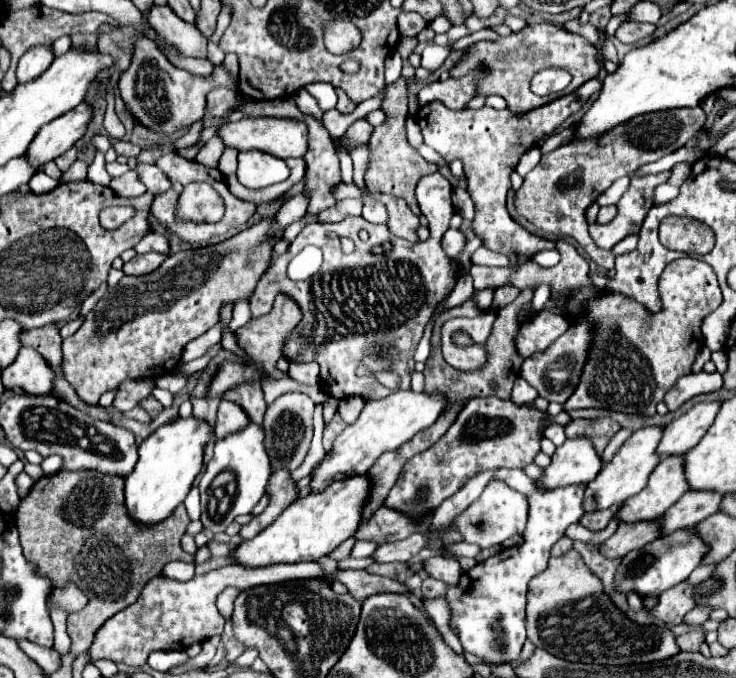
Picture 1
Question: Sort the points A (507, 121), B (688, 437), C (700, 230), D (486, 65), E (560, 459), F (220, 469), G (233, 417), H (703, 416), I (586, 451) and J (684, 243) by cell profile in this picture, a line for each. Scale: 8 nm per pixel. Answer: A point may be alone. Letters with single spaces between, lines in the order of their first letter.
A
B H
C J
D
E I
F
G

